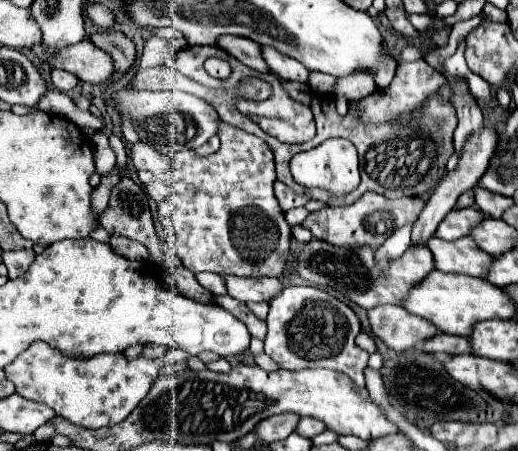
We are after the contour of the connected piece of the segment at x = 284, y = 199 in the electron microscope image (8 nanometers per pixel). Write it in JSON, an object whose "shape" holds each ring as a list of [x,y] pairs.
{"shape":[[[275,181],[275,197],[277,197],[277,201],[279,201],[279,205],[281,205],[281,209],[283,211],[289,211],[289,209],[293,209],[293,207],[303,207],[309,199],[307,197],[301,197],[301,195],[295,195],[285,183],[281,183],[281,181]]]}

